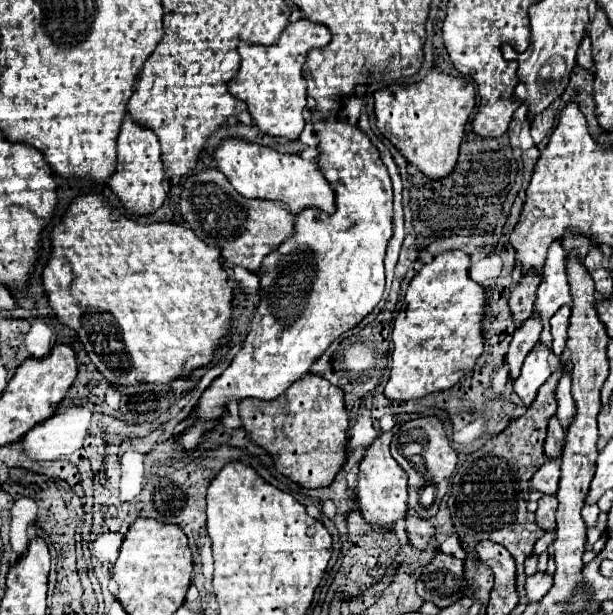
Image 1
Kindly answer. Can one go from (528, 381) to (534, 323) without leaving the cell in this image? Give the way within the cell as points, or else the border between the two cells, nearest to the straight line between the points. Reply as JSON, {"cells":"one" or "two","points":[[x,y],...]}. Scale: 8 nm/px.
{"cells":"two","points":[[513,380],[516,380],[520,376],[520,371],[524,359],[528,356],[528,353],[531,352],[531,350],[534,348],[534,345],[540,340]]}

